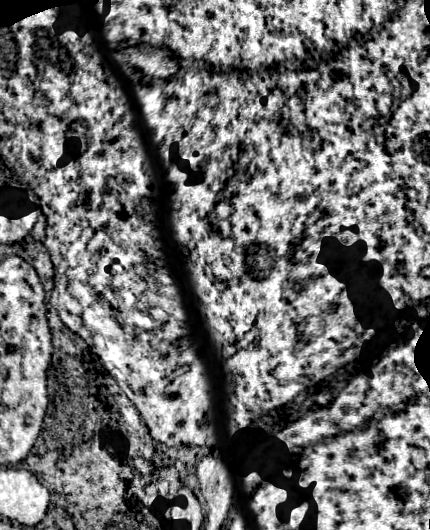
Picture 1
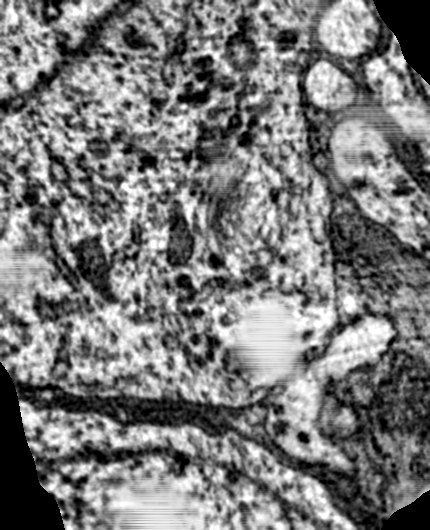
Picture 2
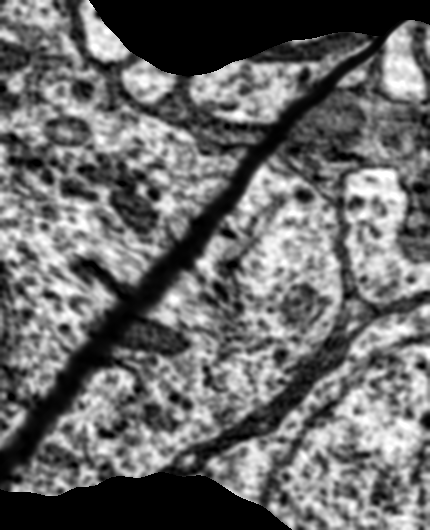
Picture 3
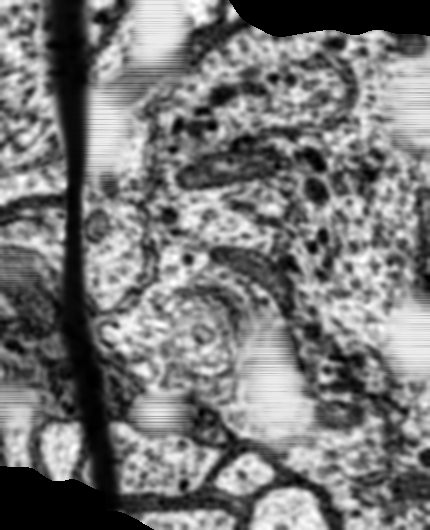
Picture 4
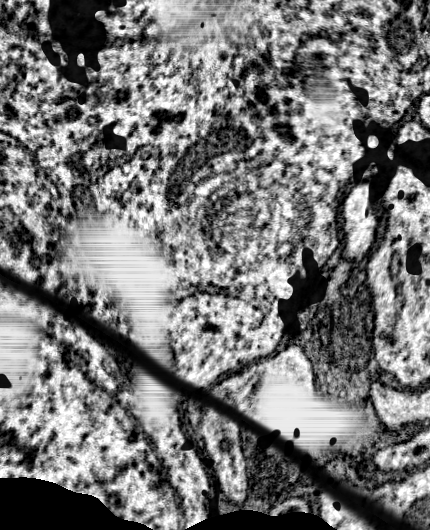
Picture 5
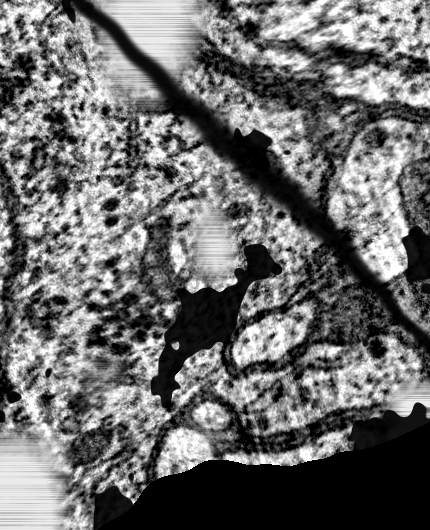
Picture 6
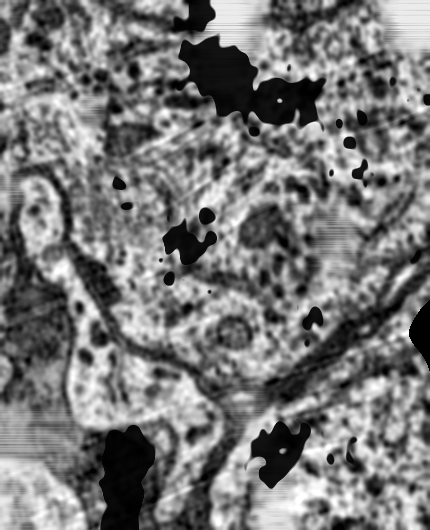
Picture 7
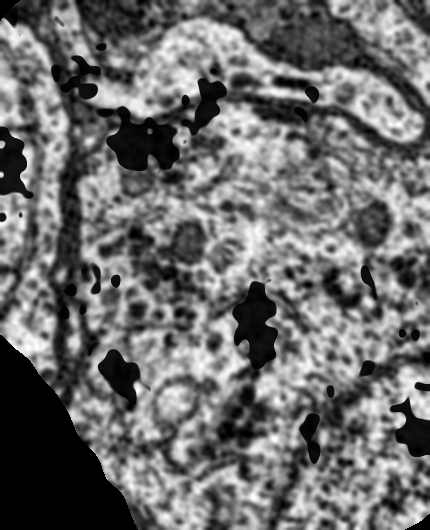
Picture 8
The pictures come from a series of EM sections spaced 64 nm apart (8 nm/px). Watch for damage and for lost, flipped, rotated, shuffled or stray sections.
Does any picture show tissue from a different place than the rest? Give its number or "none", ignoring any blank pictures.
none

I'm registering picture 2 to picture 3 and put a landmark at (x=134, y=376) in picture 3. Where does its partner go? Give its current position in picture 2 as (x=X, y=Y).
(x=70, y=303)

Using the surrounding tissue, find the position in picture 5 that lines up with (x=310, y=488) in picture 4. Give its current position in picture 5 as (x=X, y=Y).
(x=416, y=97)

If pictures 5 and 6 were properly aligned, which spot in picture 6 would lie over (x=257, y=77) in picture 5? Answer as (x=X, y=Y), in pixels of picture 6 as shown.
(x=93, y=327)

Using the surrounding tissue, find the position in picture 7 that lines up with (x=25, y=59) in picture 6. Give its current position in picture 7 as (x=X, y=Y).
(x=384, y=85)

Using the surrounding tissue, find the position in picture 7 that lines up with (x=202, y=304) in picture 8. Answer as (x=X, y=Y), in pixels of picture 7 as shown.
(x=298, y=175)

